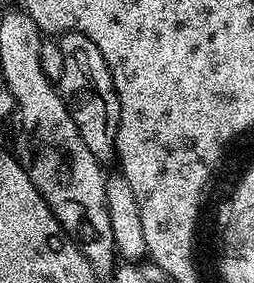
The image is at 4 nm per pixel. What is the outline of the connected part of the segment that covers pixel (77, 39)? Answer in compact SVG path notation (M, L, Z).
M79 31L61 32L56 42L60 45L60 53L64 53L64 73L56 80L64 105L72 113L72 121L76 121L76 129L80 129L80 137L84 137L84 145L88 145L88 153L92 153L92 157L96 157L103 165L113 164L118 150L116 137L120 129L120 101L112 81L112 73L104 61L104 53L100 53L96 41L84 37L84 33Z

